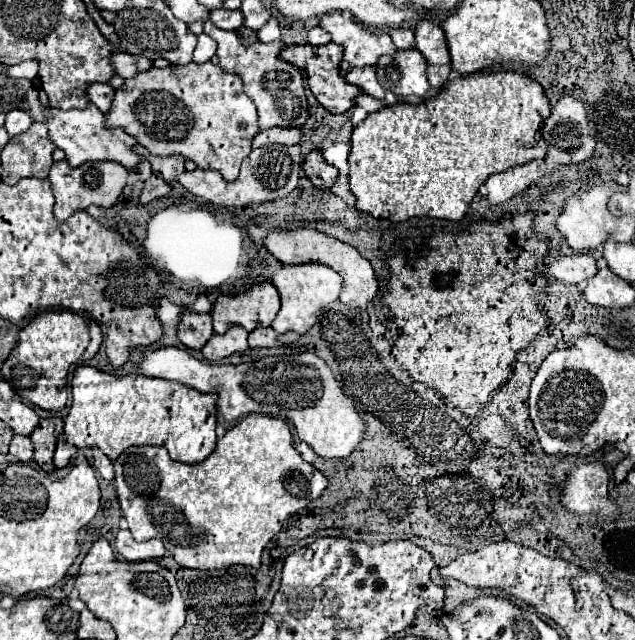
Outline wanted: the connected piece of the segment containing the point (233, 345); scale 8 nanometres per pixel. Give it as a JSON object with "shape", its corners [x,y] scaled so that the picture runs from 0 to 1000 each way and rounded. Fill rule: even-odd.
{"shape":[[[365,508],[353,523],[343,523],[337,520],[337,527],[318,542],[318,555],[321,561],[328,561],[331,567],[337,564],[346,564],[372,548],[384,548],[391,542],[391,517],[375,511],[375,508]]]}

